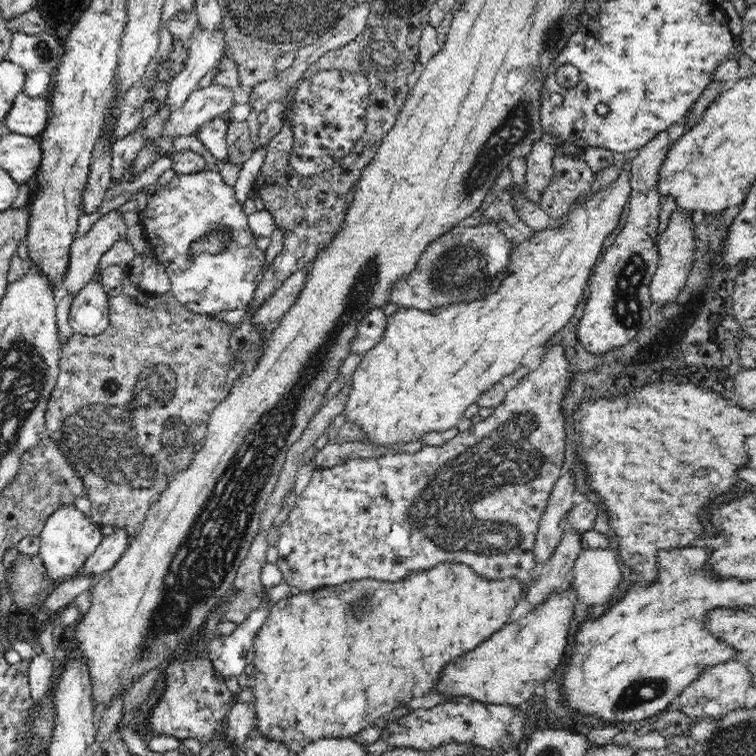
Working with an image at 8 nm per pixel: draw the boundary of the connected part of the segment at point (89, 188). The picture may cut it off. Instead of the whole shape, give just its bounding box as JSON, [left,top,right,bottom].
[83,114,118,214]

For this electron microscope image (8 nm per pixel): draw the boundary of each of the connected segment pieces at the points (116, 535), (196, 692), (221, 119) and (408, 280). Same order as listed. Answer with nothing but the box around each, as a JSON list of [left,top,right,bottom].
[[77,532,131,577],[148,658,232,744],[193,115,230,162],[389,223,509,309]]

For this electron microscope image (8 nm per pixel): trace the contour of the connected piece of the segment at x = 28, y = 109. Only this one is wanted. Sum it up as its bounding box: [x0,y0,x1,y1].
[5,93,50,137]

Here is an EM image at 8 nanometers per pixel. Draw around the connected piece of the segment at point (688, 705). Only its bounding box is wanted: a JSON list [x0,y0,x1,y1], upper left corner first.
[679,660,752,717]

